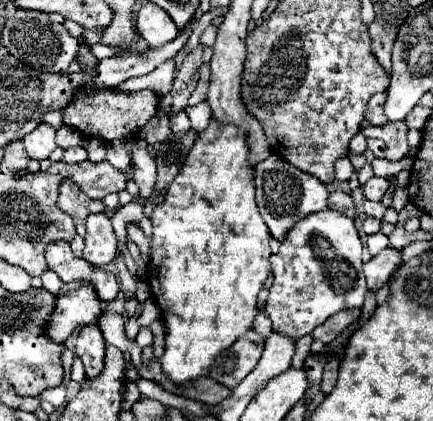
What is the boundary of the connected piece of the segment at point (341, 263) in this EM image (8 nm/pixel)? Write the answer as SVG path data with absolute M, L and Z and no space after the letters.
M334 209L310 213L282 239L280 251L270 257L274 283L266 301L272 329L294 339L312 333L328 317L342 309L360 307L366 297L362 273L362 239L354 221Z

